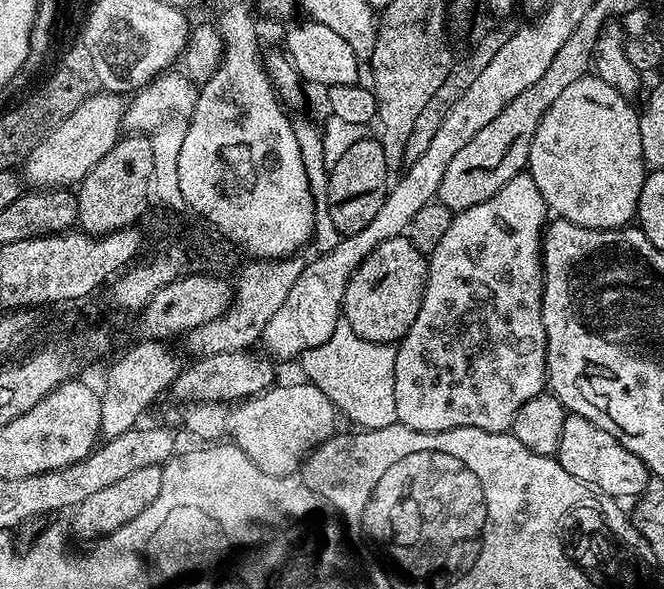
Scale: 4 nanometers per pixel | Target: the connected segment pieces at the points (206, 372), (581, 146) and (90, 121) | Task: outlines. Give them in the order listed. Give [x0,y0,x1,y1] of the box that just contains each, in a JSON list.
[[170,350,277,402],[526,74,646,229],[22,90,126,188]]

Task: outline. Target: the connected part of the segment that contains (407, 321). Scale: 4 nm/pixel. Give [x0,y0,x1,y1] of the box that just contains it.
[343,235,428,345]

